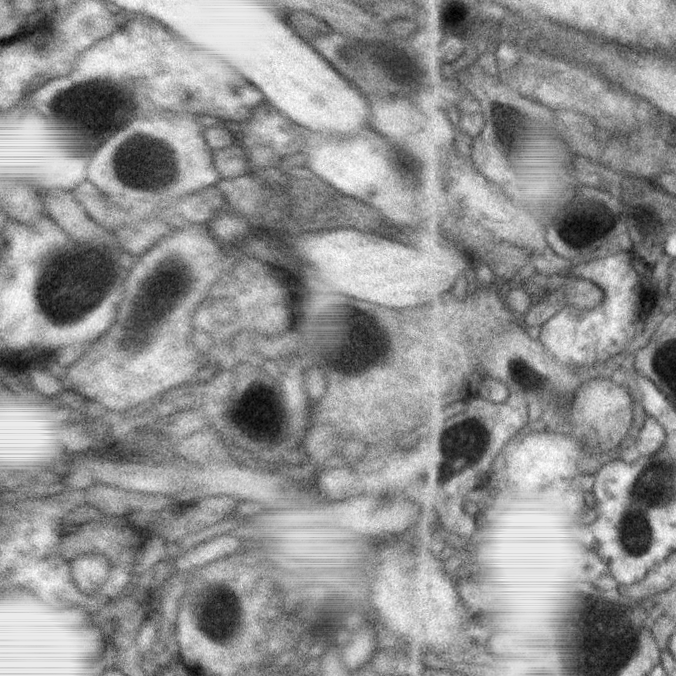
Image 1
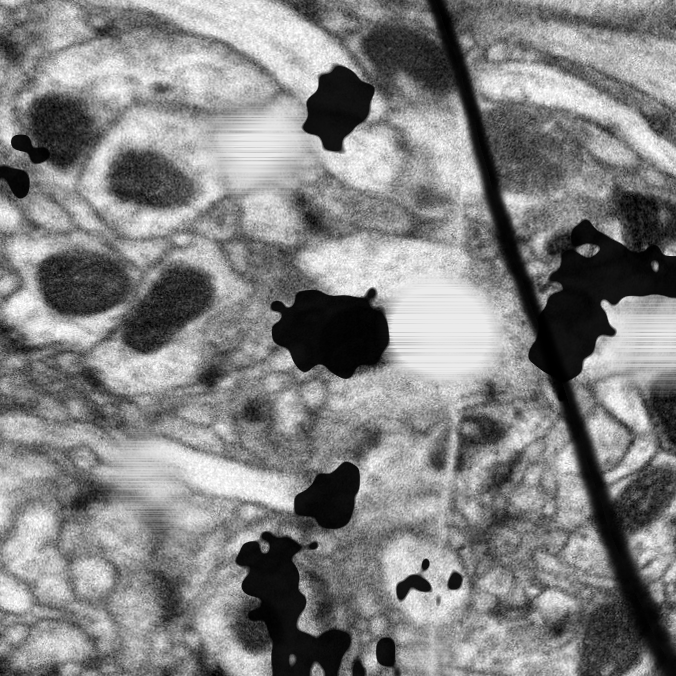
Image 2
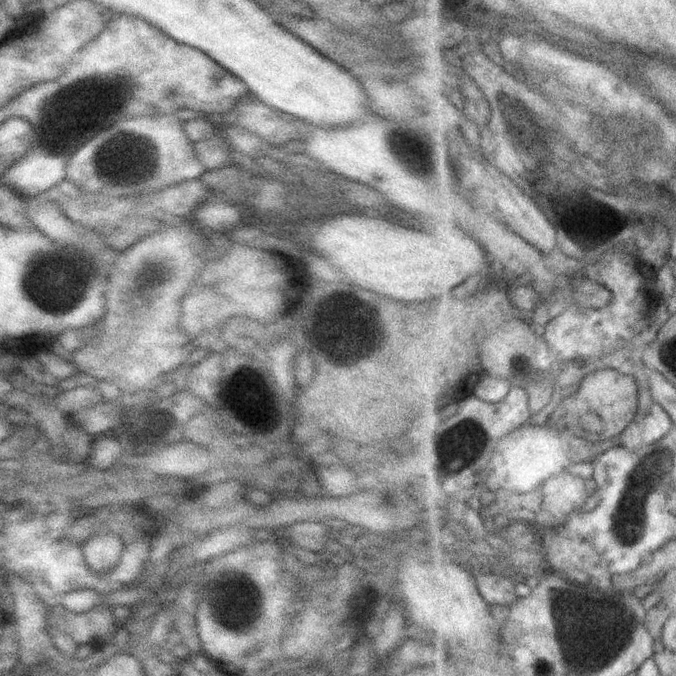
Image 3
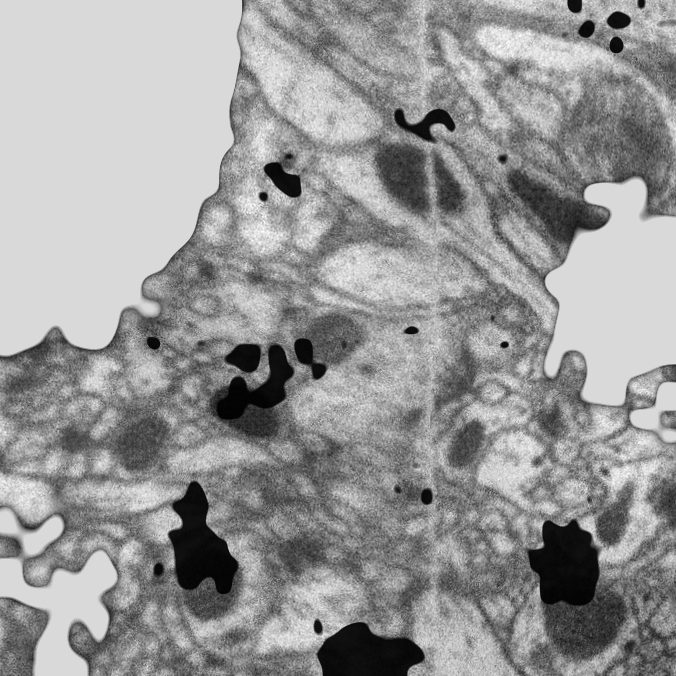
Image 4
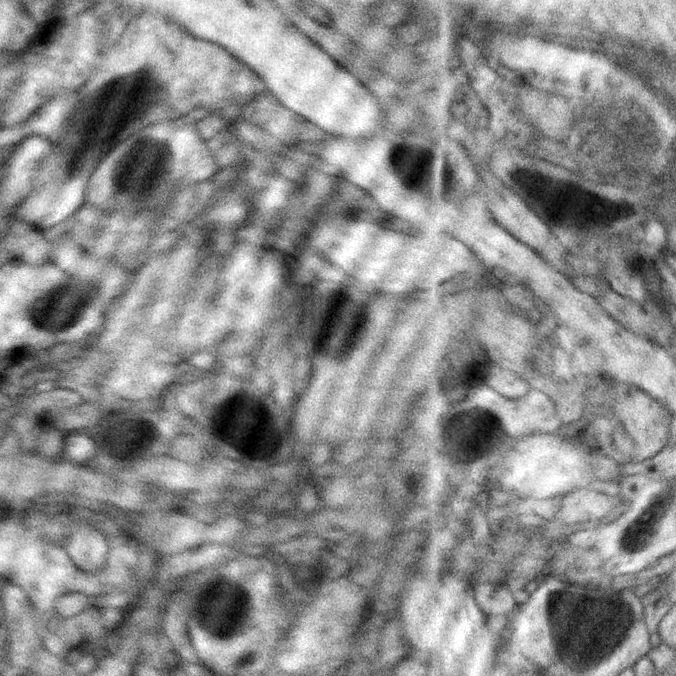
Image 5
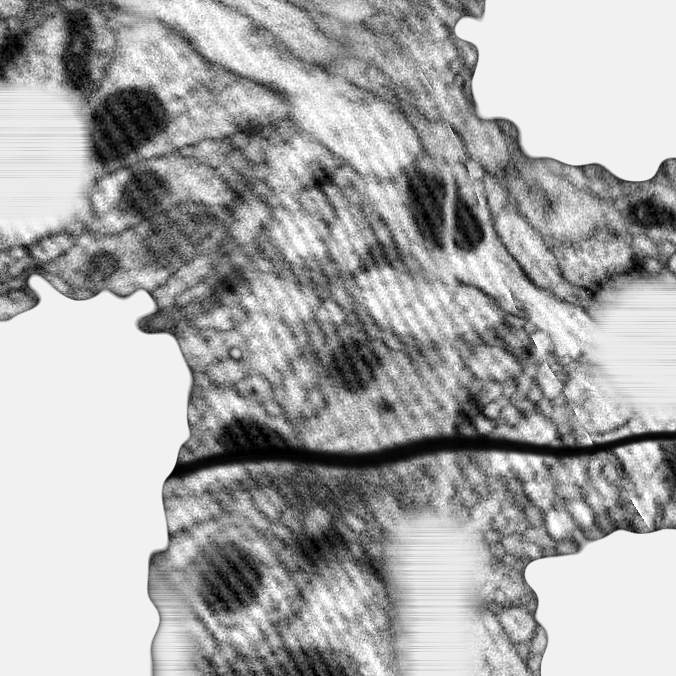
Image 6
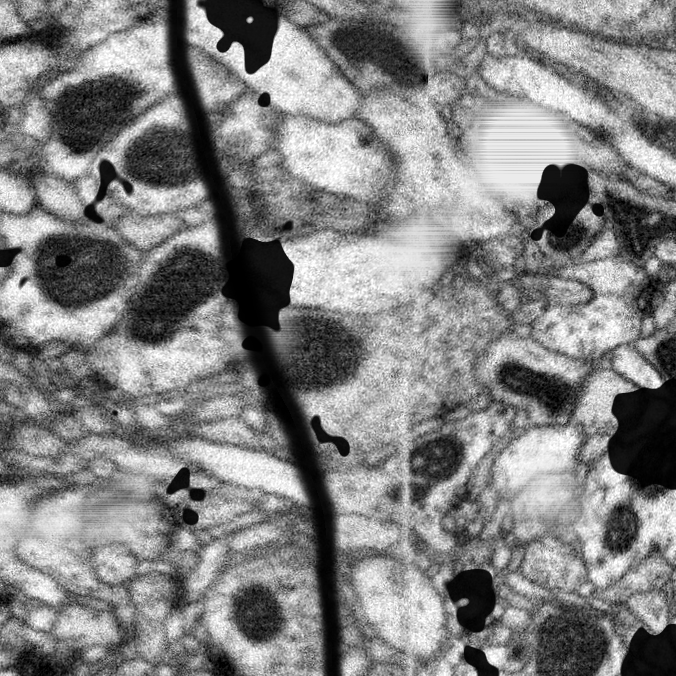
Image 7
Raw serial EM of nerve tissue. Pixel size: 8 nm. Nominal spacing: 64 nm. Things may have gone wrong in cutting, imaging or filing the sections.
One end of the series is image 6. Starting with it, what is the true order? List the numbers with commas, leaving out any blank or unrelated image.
6, 4, 5, 3, 1, 7, 2

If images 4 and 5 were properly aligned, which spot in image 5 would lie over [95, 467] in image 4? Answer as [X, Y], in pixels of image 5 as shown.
[73, 453]

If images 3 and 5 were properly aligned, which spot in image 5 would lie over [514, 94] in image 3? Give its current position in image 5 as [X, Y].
[513, 100]

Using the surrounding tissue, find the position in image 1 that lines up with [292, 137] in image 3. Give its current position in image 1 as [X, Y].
[302, 150]

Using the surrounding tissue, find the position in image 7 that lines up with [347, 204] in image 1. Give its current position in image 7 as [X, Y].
[327, 204]

